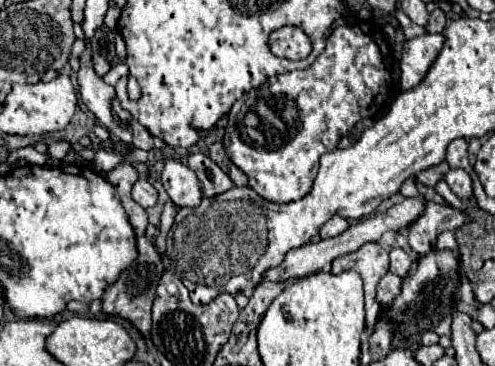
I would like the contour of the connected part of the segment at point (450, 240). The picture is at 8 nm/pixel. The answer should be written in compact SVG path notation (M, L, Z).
M444 231L442 235L438 235L438 243L436 243L438 249L452 249L452 251L458 251L458 245L456 245L456 237L452 231Z

